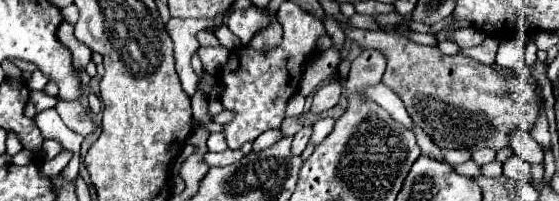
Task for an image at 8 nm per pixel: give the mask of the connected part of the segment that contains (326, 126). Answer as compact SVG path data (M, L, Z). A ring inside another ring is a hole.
M331 118L317 120L317 122L315 122L315 126L313 126L311 144L313 144L313 146L317 146L317 142L321 142L325 134L331 134L331 130L333 130L333 124L335 124L335 120L331 120Z

